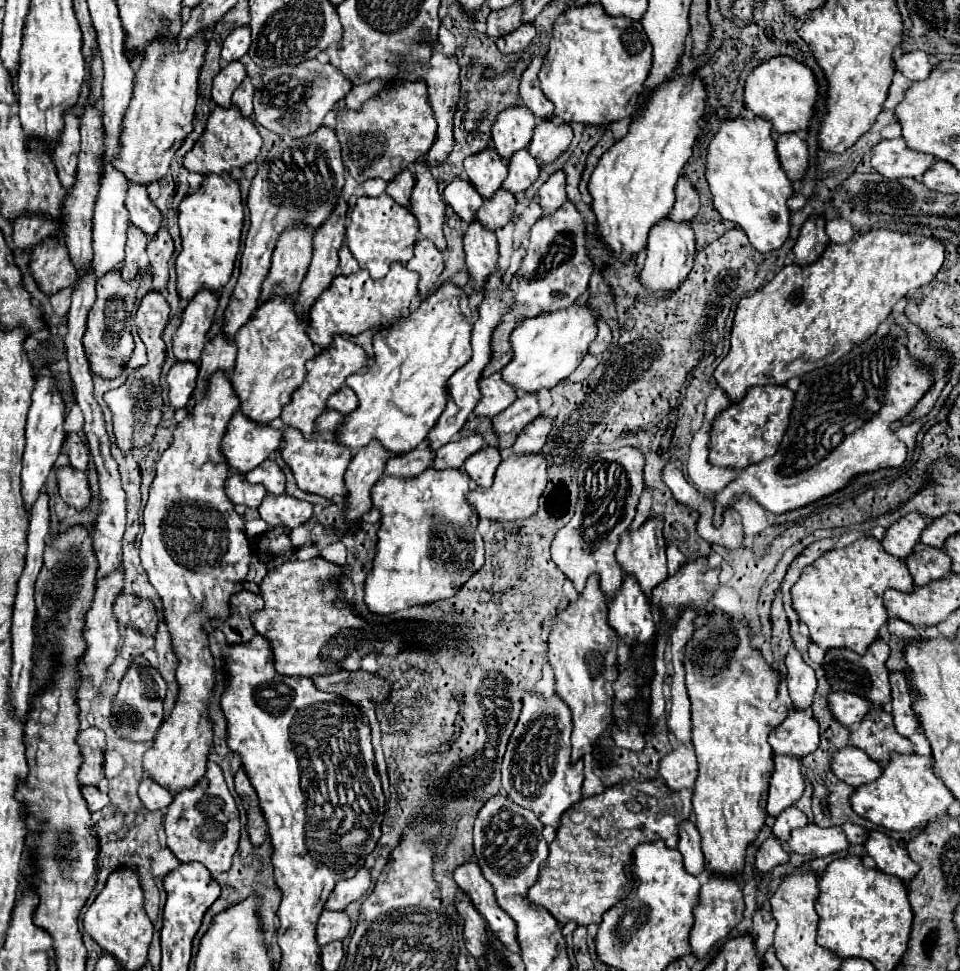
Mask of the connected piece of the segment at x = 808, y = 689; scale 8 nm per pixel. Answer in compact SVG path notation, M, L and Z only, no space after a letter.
M790 647L790 653L786 657L786 667L788 667L786 683L788 683L792 707L802 709L802 711L810 709L812 697L814 697L814 691L816 691L814 669L804 663L804 659L796 651L796 647Z

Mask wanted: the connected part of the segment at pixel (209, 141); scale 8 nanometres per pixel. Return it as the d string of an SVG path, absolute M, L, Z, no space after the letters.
M216 107L210 117L208 117L208 125L206 131L202 133L202 137L198 139L198 143L194 145L194 149L190 153L184 155L182 165L188 171L200 173L200 175L222 175L222 173L230 173L234 167L244 167L246 163L256 161L258 153L262 147L262 137L258 135L254 123L250 123L250 119L244 119L238 111L238 107Z

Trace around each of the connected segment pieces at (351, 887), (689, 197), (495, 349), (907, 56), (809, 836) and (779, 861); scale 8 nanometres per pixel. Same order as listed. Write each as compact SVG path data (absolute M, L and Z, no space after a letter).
M362 867L358 871L358 875L354 875L352 879L336 883L334 891L330 893L328 901L324 903L324 909L328 909L328 911L344 911L346 905L360 899L368 889L370 889L370 871Z
M680 177L676 183L676 203L670 213L674 223L688 223L692 221L694 213L698 213L698 193L686 177Z
M504 321L500 323L494 333L492 333L492 359L490 365L486 365L486 369L482 371L482 377L490 377L492 373L498 373L510 359L510 333L514 331L518 323L516 321Z
M912 51L912 53L904 53L902 57L894 59L896 69L906 75L910 81L922 81L930 75L932 65L928 59L928 53L924 51Z
M806 825L802 829L794 829L788 841L788 849L810 855L810 857L826 857L838 851L846 851L850 847L842 827L822 829L818 825Z
M768 837L760 845L760 849L756 853L756 869L758 869L758 873L770 873L774 867L784 865L788 861L790 861L788 851L784 851L782 843L778 843L776 837Z

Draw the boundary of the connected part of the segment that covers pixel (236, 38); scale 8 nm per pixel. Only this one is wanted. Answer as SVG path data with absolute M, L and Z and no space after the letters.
M238 27L234 29L234 33L224 41L224 47L222 47L222 59L226 63L232 63L232 61L238 61L242 55L248 53L250 49L250 29L248 27Z

